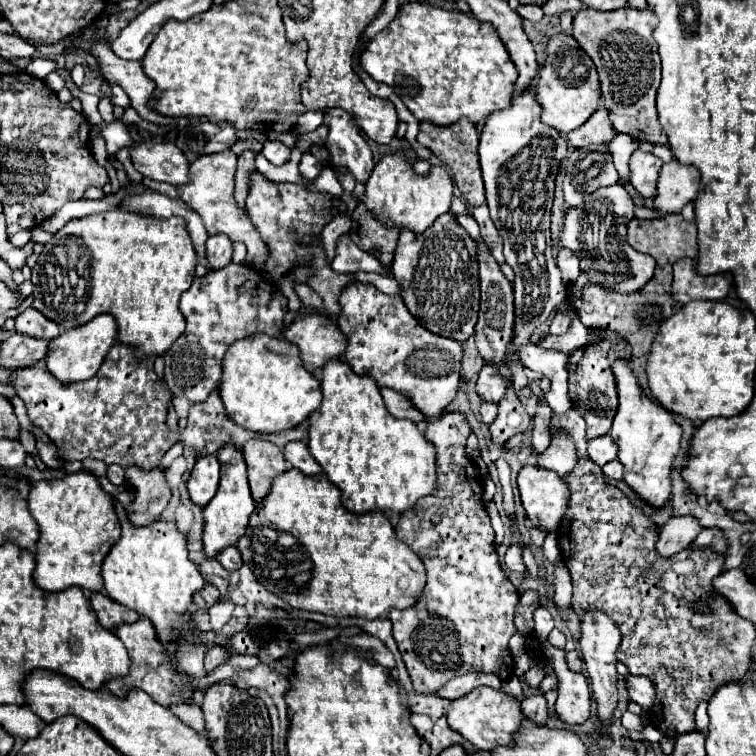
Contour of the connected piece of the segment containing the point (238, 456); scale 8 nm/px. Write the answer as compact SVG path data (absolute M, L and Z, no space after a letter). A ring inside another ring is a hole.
M229 442L217 452L217 458L221 464L219 490L217 490L217 496L211 498L211 502L203 508L203 514L205 514L203 548L205 548L207 556L217 556L223 548L237 544L239 536L243 536L243 532L245 532L251 512L255 510L255 500L253 500L249 484L247 484L247 466L243 460L243 452L233 442Z

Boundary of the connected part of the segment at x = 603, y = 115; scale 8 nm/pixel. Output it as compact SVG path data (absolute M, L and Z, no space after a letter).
M601 106L595 116L591 116L591 120L587 120L587 124L583 124L583 128L577 128L575 132L567 134L567 140L575 146L575 148L585 148L591 144L603 144L613 140L617 134L617 130L613 128L611 120L609 120L609 112Z

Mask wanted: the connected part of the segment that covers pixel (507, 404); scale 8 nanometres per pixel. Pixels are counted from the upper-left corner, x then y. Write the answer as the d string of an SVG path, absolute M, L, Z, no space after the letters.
M509 386L507 396L499 402L499 414L489 426L491 438L497 446L503 446L513 434L525 432L531 426L531 418L525 412L525 406L519 402L513 386Z

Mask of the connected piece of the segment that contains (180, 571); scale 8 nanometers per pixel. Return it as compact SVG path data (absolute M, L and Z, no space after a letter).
M116 498L115 511L121 522L122 534L121 540L111 548L111 552L107 554L107 558L103 562L105 592L111 600L127 606L129 610L135 610L139 616L149 618L157 630L157 640L165 646L167 654L175 656L173 648L179 646L179 638L183 636L183 624L185 624L183 620L185 620L187 608L193 602L193 594L205 586L205 580L203 580L197 564L189 560L185 538L177 530L175 522L157 520L155 524L149 524L149 526L134 526L129 522L125 508Z

